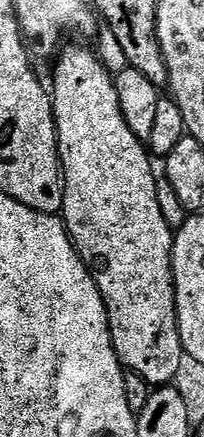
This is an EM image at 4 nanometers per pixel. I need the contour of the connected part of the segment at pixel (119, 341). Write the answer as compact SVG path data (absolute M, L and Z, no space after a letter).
M67 48L56 57L55 63L57 65L53 68L53 88L51 84L53 117L57 123L57 154L65 190L65 201L61 207L65 228L69 231L69 239L73 241L77 253L81 256L85 267L89 269L89 273L93 275L93 280L97 283L97 289L101 292L105 309L109 315L111 342L122 365L128 371L139 373L151 386L169 386L176 381L173 379L176 378L177 371L181 368L181 360L183 361L179 326L177 325L177 291L173 285L173 237L175 232L174 229L169 227L167 218L163 218L163 210L159 210L159 202L157 201L158 177L153 176L152 162L154 163L154 161L151 159L143 141L135 138L135 134L131 134L131 126L127 126L127 118L123 118L123 110L119 110L116 79L101 65L101 57L97 55L96 51L90 49L88 52L85 48Z

